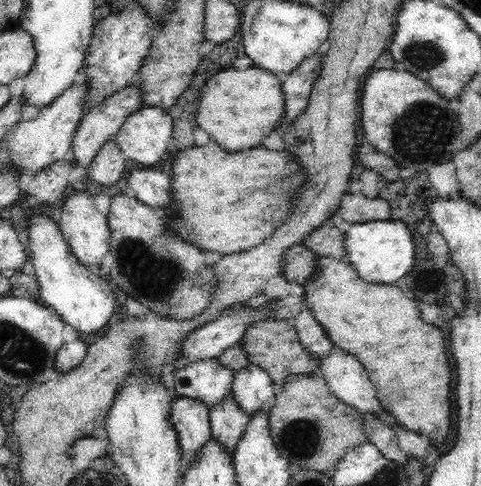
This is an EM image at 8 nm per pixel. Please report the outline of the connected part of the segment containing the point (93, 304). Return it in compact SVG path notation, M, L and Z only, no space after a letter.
M45 210L33 212L28 229L42 302L61 318L70 333L97 333L107 326L114 313L115 294L111 292L111 286L101 278L99 266L87 266L79 262L59 226L51 220L51 216L45 216L45 213Z

